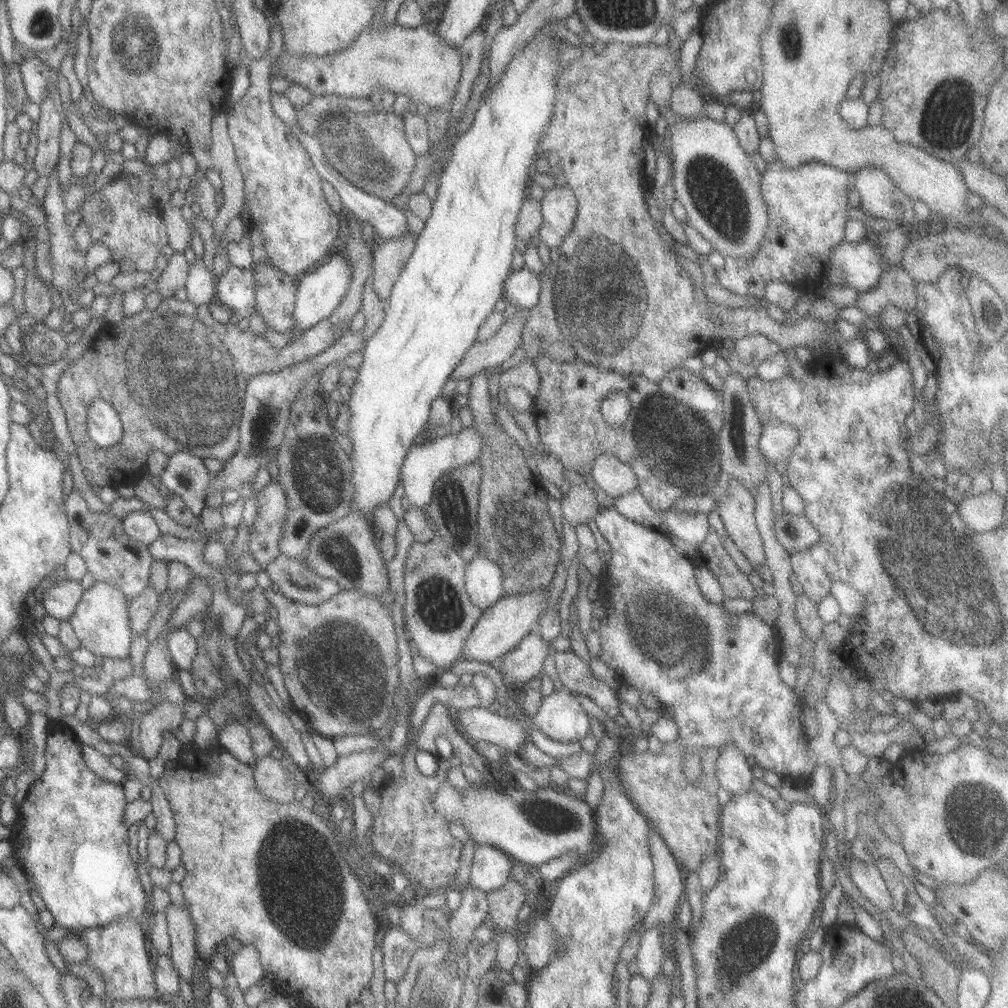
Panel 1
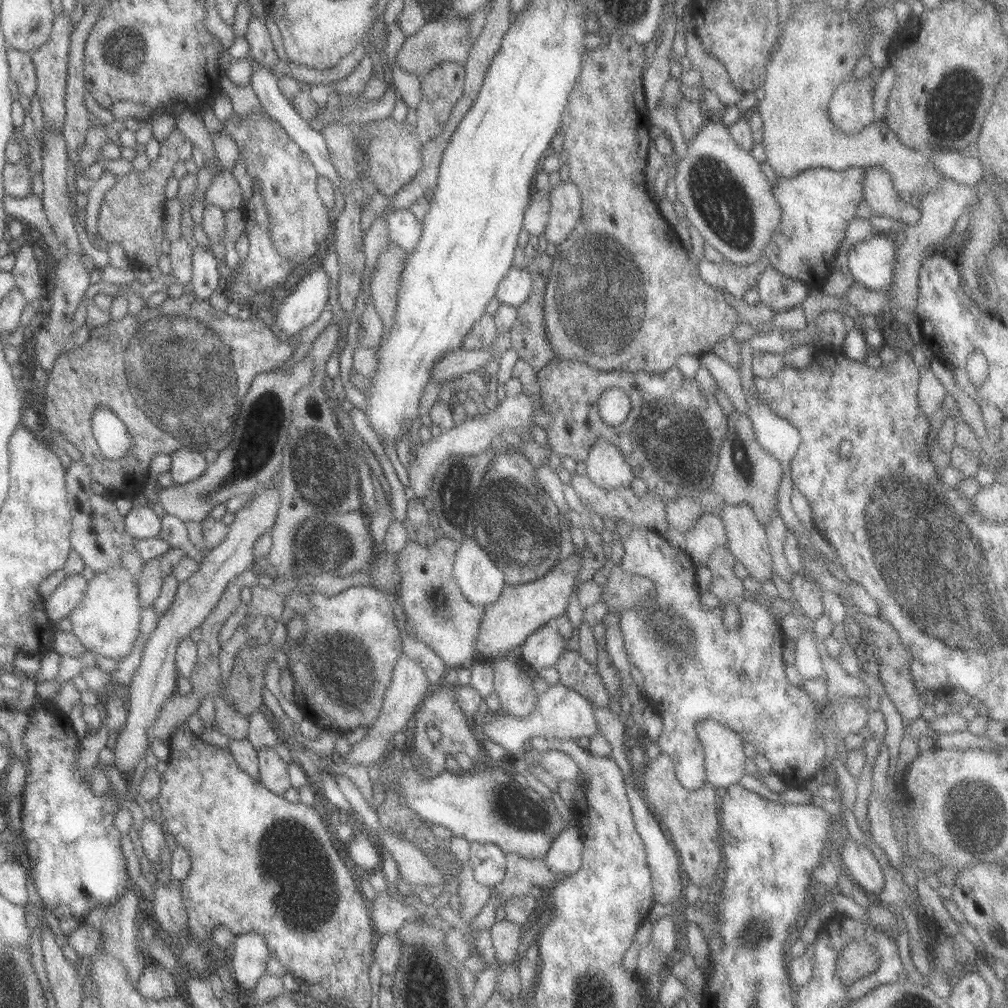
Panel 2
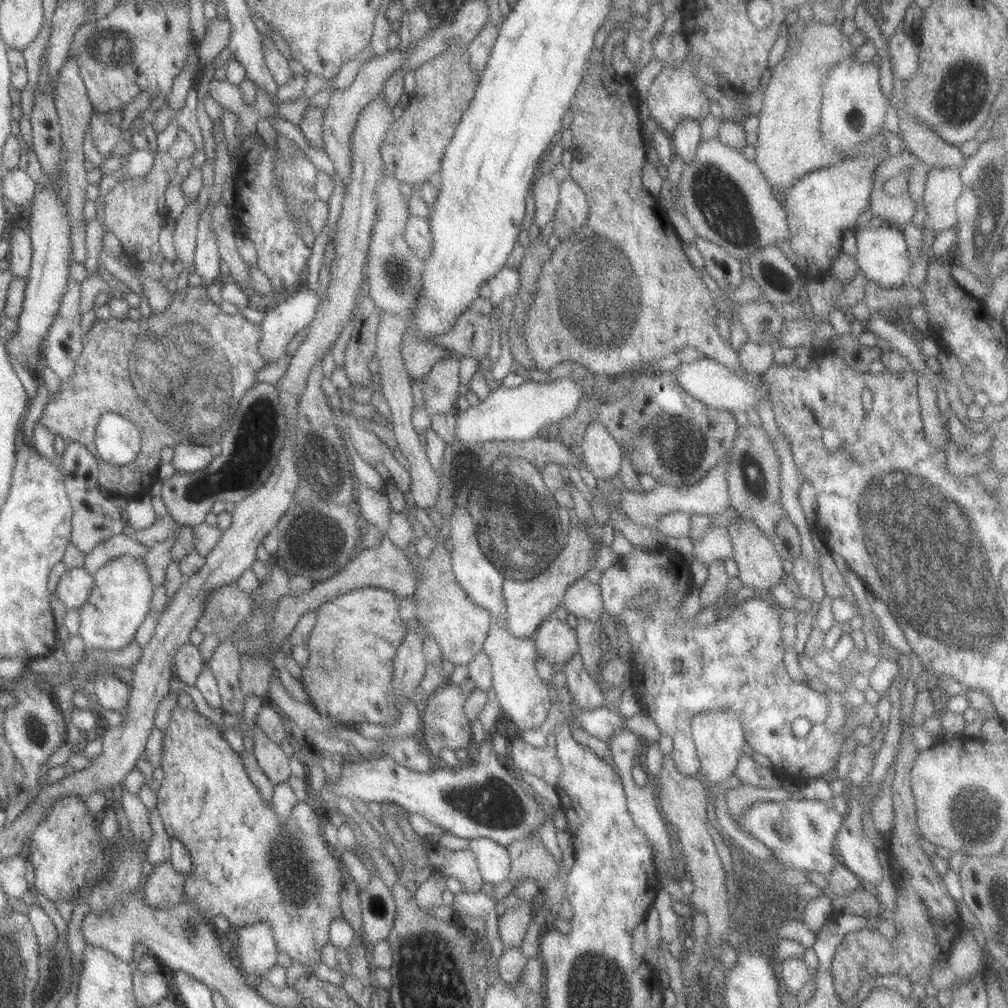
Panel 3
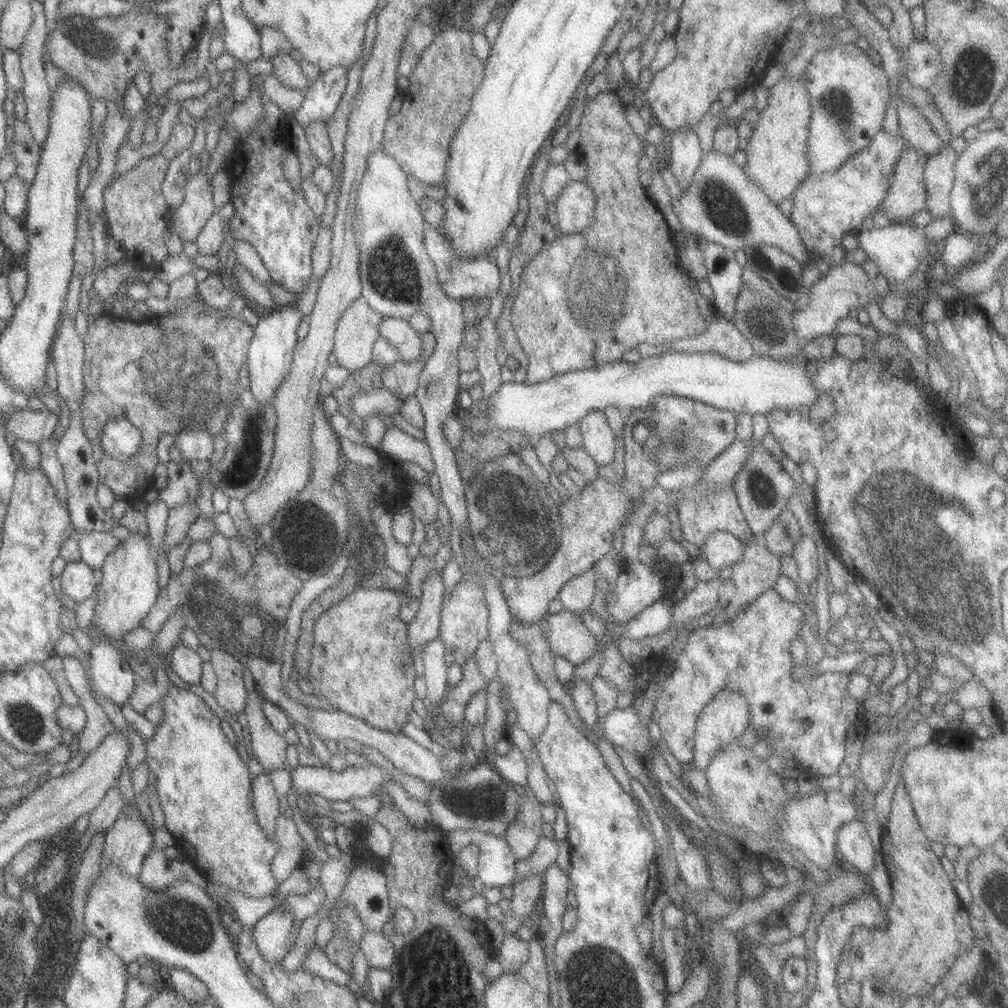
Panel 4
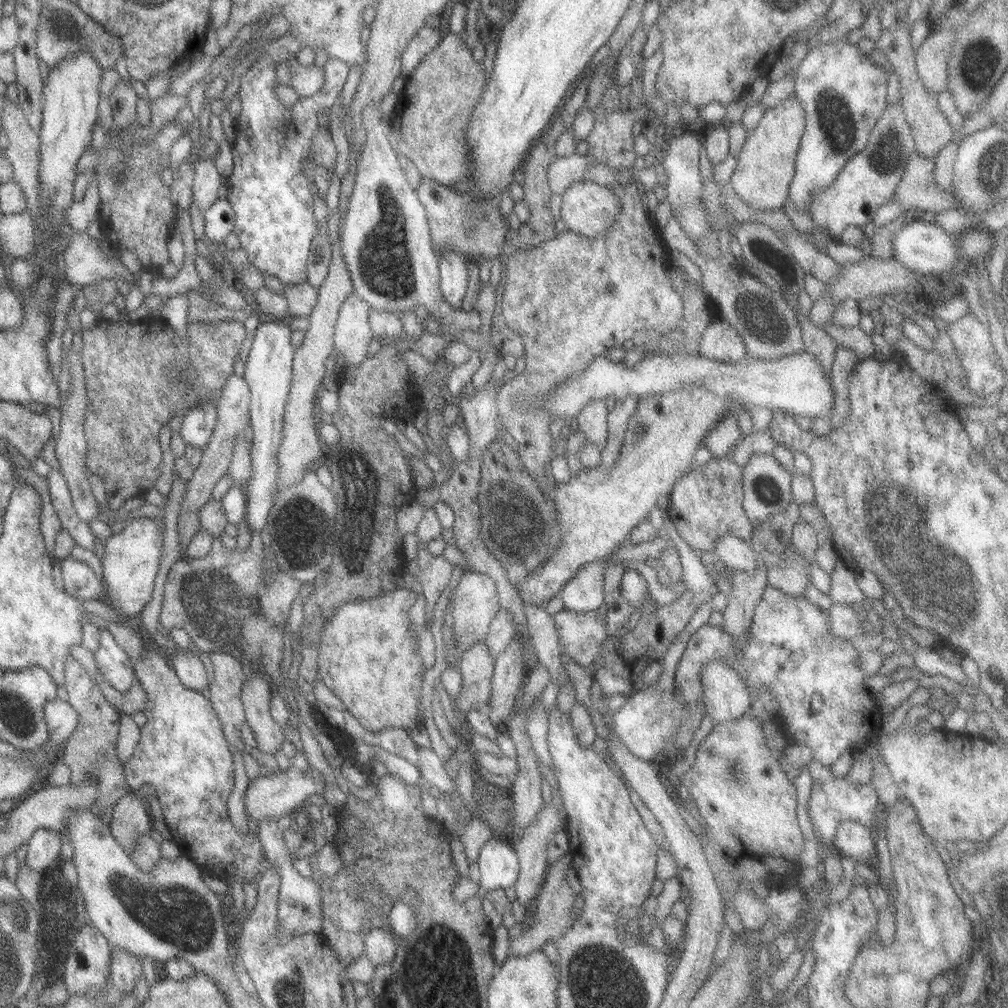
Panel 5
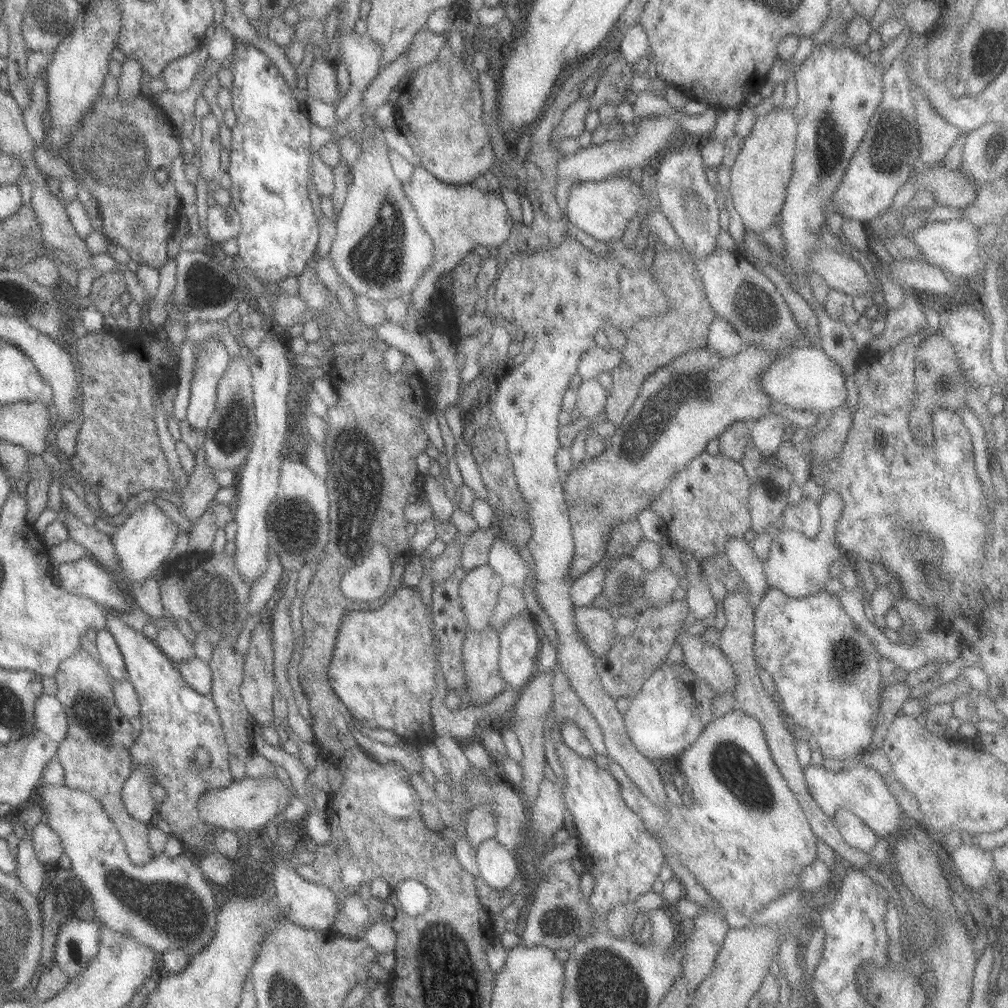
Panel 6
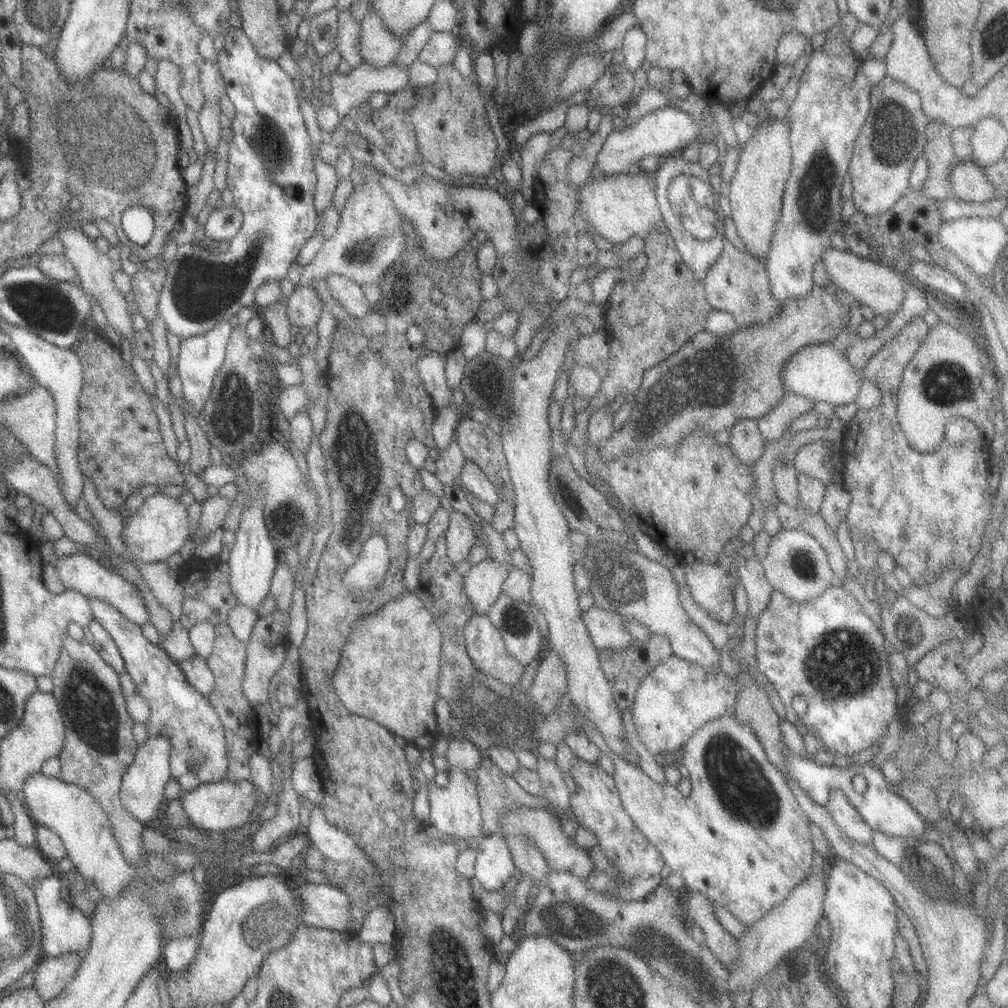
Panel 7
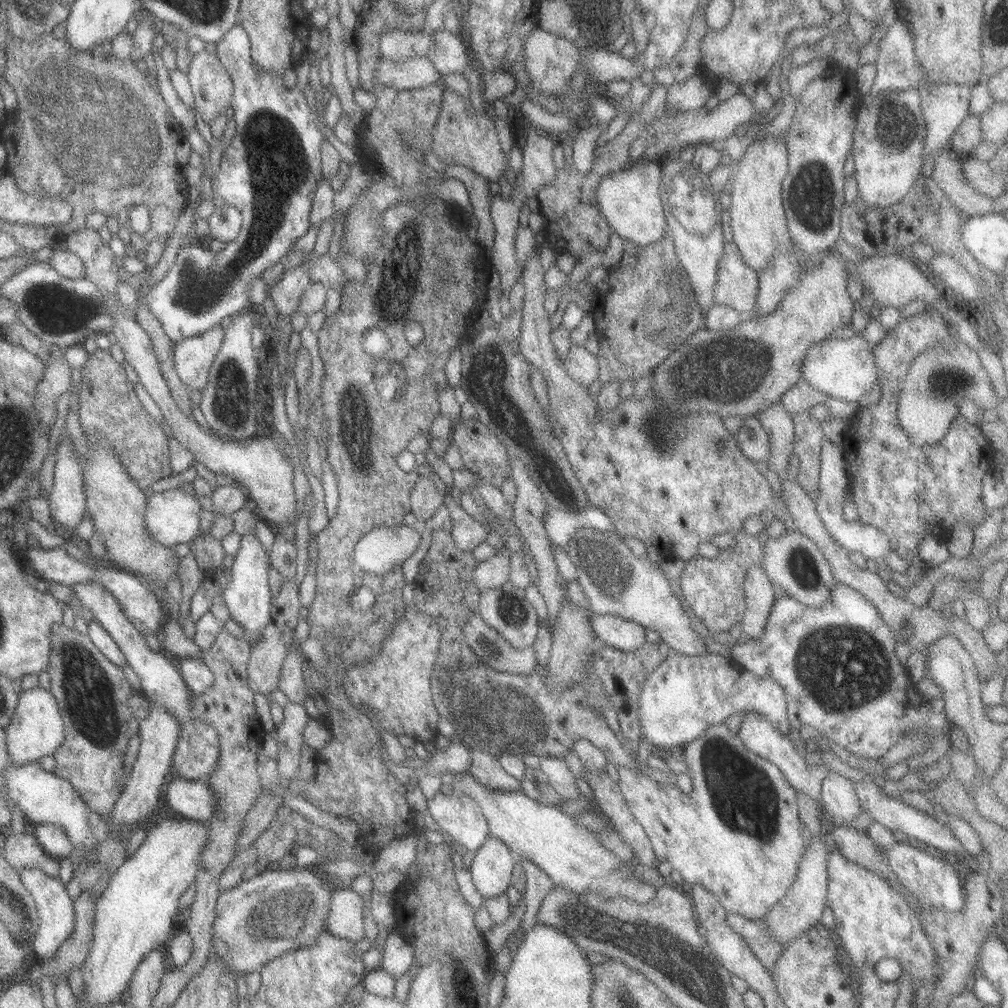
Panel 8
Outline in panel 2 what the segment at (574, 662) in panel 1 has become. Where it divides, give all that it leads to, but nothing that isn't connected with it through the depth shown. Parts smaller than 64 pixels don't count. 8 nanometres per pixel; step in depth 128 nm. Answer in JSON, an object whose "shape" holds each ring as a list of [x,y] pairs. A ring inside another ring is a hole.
{"shape":[[[564,649],[554,667],[562,686],[578,692],[593,708],[608,706],[609,695],[595,673],[593,663],[583,659],[577,650]]]}

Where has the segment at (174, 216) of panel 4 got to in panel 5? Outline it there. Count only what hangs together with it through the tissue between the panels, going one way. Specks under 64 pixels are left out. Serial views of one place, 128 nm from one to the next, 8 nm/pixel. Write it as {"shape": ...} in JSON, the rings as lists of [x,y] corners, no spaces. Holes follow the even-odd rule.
{"shape":[[[211,157],[200,158],[193,165],[193,179],[188,192],[193,198],[193,205],[197,205],[203,214],[217,200],[217,188],[220,185],[221,175],[217,172]]]}

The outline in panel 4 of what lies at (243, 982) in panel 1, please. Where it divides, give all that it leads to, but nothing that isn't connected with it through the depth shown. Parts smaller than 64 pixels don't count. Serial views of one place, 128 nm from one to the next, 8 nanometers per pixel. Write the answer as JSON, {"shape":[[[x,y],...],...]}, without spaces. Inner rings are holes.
{"shape":[[[287,907],[287,910],[271,911],[251,927],[251,935],[257,951],[263,959],[269,962],[279,963],[288,950],[285,948],[291,926],[294,926],[295,914]]]}

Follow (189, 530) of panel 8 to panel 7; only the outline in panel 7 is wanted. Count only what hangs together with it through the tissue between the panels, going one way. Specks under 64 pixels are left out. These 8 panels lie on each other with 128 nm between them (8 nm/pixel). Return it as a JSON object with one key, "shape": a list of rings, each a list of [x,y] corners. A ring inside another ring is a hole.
{"shape":[[[154,493],[145,498],[135,513],[127,517],[122,530],[122,542],[129,557],[141,563],[156,563],[165,561],[167,556],[179,551],[190,534],[186,507],[179,502],[179,498],[173,499],[162,493]]]}

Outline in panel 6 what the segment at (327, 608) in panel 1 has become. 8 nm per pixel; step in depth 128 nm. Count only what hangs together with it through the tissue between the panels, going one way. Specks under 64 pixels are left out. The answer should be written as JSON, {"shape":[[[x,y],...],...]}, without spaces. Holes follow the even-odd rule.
{"shape":[[[401,586],[381,605],[345,613],[327,664],[329,687],[364,731],[383,728],[422,747],[433,744],[429,704],[436,689],[435,638],[416,588]]]}

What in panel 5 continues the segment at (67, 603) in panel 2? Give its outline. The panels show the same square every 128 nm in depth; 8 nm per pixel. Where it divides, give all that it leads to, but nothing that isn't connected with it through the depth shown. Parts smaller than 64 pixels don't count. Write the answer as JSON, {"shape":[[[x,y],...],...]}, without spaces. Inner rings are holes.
{"shape":[[[69,557],[59,560],[62,590],[80,601],[103,599],[102,581],[83,562]]]}

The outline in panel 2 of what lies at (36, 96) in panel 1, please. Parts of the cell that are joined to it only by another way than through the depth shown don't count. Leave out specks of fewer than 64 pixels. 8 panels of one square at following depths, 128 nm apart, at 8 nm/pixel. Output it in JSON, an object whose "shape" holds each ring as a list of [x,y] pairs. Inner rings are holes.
{"shape":[[[7,47],[6,62],[11,82],[17,84],[18,94],[23,94],[31,99],[35,94],[36,78],[29,53]]]}

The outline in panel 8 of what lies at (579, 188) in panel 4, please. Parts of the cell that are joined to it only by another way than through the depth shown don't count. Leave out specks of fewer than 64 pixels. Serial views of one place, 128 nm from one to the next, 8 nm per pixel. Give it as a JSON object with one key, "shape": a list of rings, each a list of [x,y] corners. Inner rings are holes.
{"shape":[[[641,160],[634,165],[601,177],[595,189],[594,204],[607,221],[611,234],[617,234],[623,242],[633,242],[638,247],[659,240],[667,234],[663,207],[659,197],[661,163],[659,160]]]}

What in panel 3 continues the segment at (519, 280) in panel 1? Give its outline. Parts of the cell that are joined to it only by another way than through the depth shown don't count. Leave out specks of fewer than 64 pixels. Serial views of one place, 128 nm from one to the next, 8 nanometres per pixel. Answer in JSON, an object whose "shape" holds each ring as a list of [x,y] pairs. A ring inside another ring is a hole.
{"shape":[[[506,266],[501,267],[479,287],[479,296],[489,300],[493,306],[498,306],[506,296],[513,297],[517,292],[519,292],[519,274],[516,269]]]}

